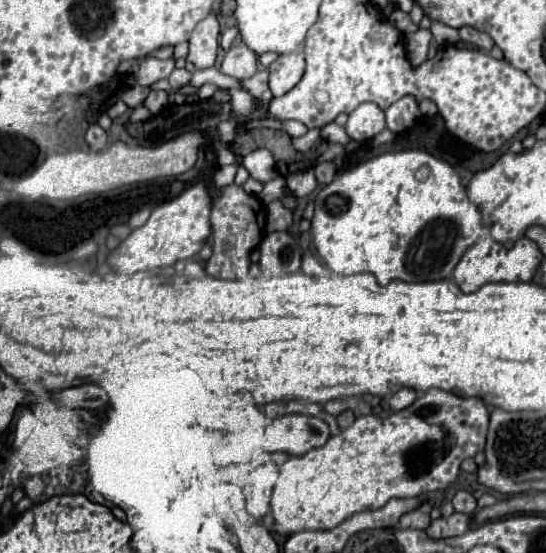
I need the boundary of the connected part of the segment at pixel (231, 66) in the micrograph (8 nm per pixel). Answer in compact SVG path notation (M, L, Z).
M246 45L232 47L226 51L226 57L222 61L222 73L236 77L236 79L248 79L258 69L258 55L250 51Z

